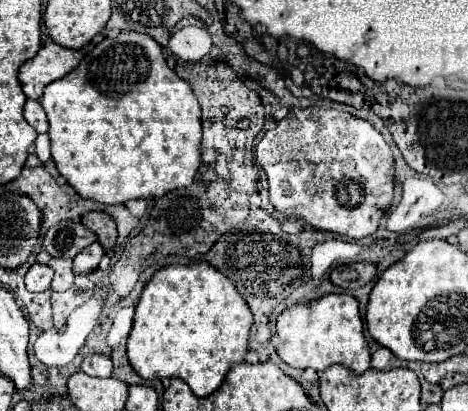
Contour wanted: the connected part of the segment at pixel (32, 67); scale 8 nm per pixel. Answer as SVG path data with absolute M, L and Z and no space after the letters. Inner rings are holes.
M54 42L42 46L34 58L26 60L20 66L18 78L24 94L32 100L38 100L42 96L44 86L72 72L82 60L82 56L84 54L80 50L70 50Z

